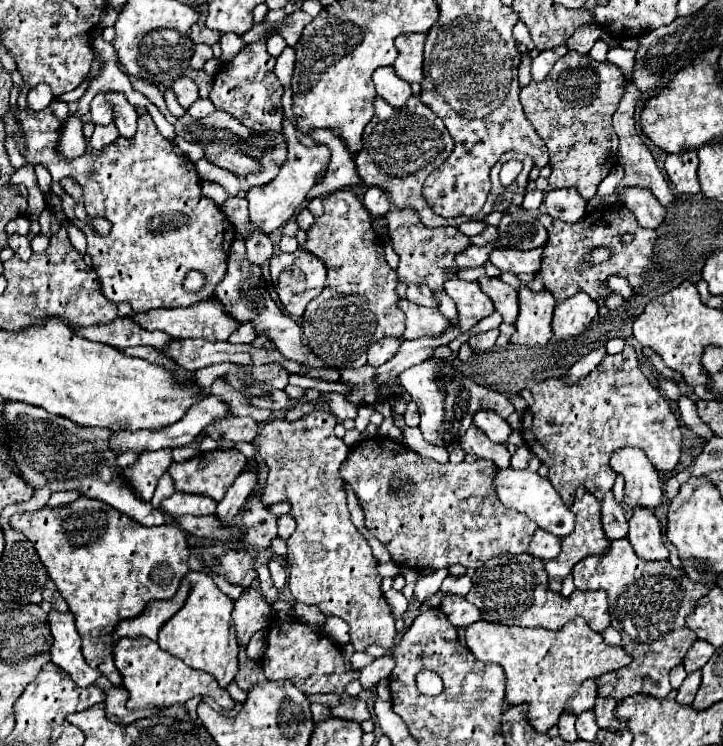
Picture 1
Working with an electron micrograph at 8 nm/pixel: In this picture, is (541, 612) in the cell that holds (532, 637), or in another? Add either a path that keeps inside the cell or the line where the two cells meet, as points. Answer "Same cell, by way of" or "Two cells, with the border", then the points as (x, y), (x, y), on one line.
Two cells, with the border (482, 619), (486, 622), (508, 626), (542, 627), (551, 631), (558, 631), (562, 626), (569, 624), (577, 617), (582, 617), (594, 632), (602, 633)

